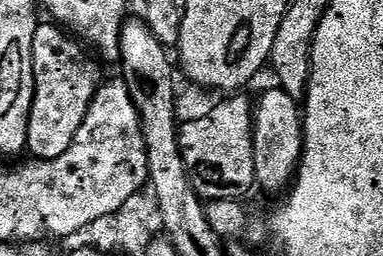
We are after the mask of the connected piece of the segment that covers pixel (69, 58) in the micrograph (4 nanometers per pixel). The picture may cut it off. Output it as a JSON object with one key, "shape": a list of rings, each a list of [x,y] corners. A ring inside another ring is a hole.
{"shape":[[[40,24],[31,49],[35,95],[29,112],[26,153],[40,162],[57,160],[57,156],[69,152],[73,136],[85,124],[89,104],[93,104],[93,96],[101,85],[99,66],[86,54],[88,51],[68,31],[50,25]]]}

